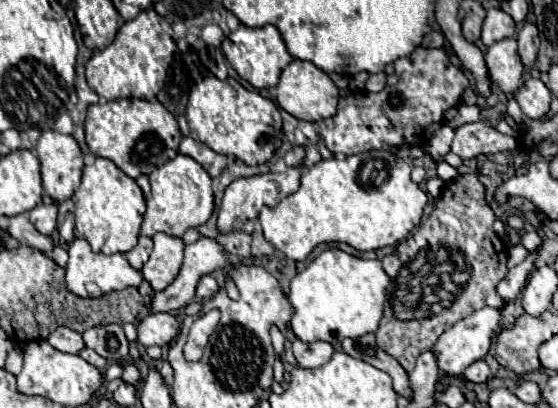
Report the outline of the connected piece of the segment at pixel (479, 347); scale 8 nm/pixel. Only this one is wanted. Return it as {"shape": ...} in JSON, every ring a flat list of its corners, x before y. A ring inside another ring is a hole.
{"shape":[[490,307,474,311,470,317,454,323,454,327,450,327,448,331,444,331,436,339,436,343,432,345,432,349,430,349,430,351,434,351,438,369,442,373,446,373,446,375,460,375,460,373,464,373,464,369,470,363,482,359,488,353,488,349,492,345,492,337,496,333,498,325,500,325,500,309,490,309]]}

